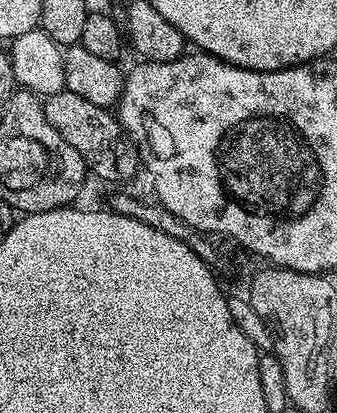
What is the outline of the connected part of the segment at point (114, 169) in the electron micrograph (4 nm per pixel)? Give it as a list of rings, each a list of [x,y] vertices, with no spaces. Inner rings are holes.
[[[66,88],[59,93],[48,96],[43,101],[45,119],[57,127],[57,135],[73,147],[87,164],[90,176],[100,177],[103,181],[127,181],[141,169],[141,153],[134,141],[119,124],[119,118],[111,109],[97,107],[97,103],[89,103],[81,99],[81,95],[73,95]]]

